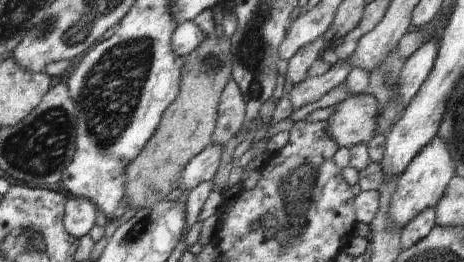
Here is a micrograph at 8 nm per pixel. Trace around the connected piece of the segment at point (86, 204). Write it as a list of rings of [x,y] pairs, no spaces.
[[[73,197],[66,201],[63,225],[67,233],[80,239],[95,225],[96,206],[84,197]]]

